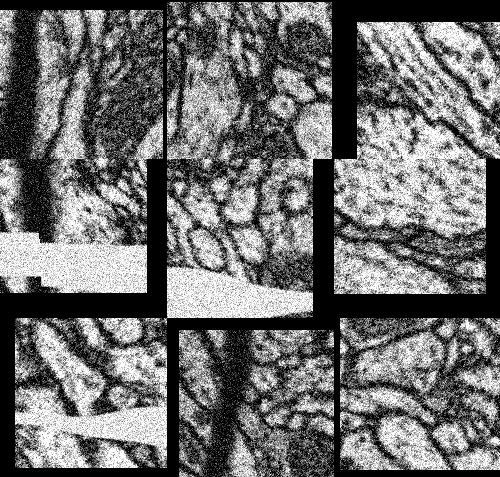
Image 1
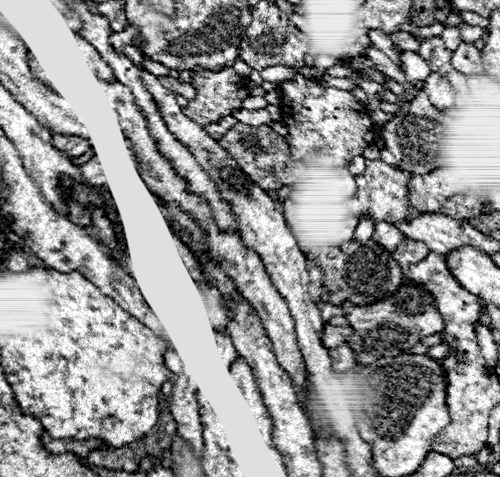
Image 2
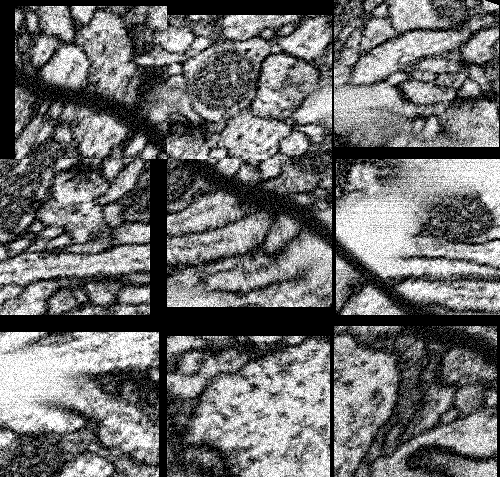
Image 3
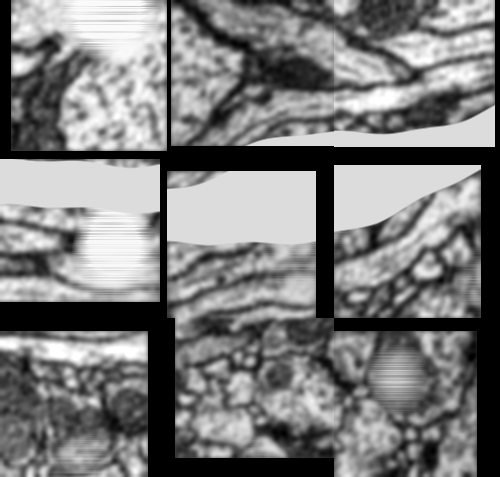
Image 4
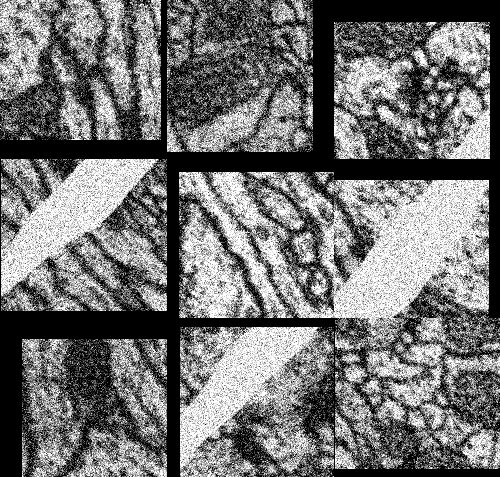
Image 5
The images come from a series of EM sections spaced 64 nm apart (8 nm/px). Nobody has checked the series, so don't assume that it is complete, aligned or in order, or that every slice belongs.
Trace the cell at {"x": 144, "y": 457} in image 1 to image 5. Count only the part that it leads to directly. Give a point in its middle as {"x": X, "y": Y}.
{"x": 320, "y": 288}

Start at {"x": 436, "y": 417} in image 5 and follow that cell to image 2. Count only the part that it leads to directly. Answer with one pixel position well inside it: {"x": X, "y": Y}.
{"x": 386, "y": 234}

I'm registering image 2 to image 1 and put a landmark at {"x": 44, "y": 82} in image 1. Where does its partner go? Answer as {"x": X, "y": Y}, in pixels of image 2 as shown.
{"x": 263, "y": 376}

